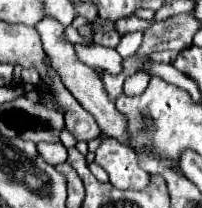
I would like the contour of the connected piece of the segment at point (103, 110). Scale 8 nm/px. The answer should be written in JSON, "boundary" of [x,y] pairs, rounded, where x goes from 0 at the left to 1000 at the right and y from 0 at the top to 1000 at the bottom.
{"boundary":[[[208,87],[188,115],[178,115],[178,144],[198,163],[198,192],[208,192],[208,221],[218,221],[218,250],[248,269],[257,288],[257,317],[297,346],[307,365],[307,394],[317,413],[356,442],[356,462],[396,490],[396,510],[416,510],[416,529],[436,529],[485,606],[505,615],[505,635],[525,654],[554,654],[574,673],[594,673],[604,692],[634,692],[634,644],[624,644],[624,587],[614,587],[614,558],[594,538],[574,538],[564,500],[535,481],[525,442],[515,442],[515,413],[505,413],[505,375],[475,337],[455,337],[446,317],[406,308],[376,260],[366,260],[366,231],[356,212],[317,183],[317,125],[297,106],[277,106],[267,87]]]}

